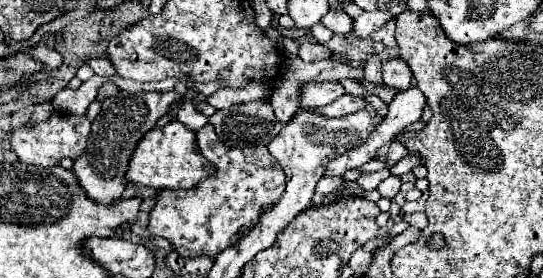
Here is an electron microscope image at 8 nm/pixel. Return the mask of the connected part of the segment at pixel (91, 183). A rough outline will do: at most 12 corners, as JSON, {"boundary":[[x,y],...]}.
{"boundary":[[173,90],[110,96],[74,174],[94,202],[126,190],[136,144]]}

